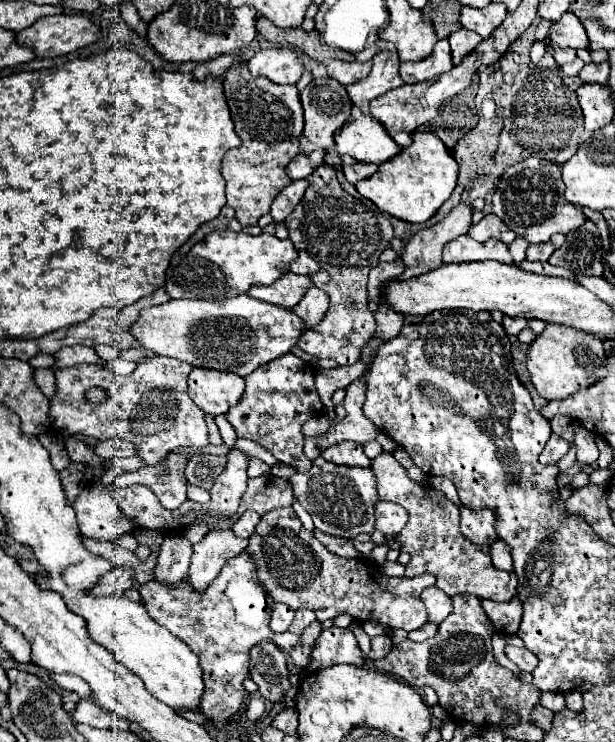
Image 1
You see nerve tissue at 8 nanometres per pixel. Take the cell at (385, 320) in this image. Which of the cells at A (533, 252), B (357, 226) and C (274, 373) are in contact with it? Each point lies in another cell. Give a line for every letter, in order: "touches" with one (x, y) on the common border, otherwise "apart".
A: apart
B: touches (375, 321)
C: apart

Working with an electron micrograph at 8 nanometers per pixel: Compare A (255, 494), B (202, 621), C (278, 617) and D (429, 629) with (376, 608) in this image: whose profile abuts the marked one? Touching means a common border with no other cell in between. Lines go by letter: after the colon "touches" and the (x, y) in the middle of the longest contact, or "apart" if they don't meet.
A: touches (274, 508)
B: touches (257, 576)
C: touches (286, 604)
D: touches (418, 627)

